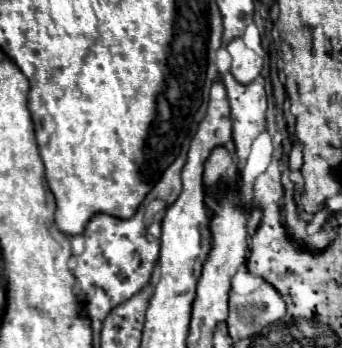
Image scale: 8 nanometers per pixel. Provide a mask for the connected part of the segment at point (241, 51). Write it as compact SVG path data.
M234 38L228 44L228 52L232 56L232 68L230 68L230 72L234 74L234 78L240 84L250 84L256 76L260 76L262 58L256 52L252 52L250 48L246 48L246 44L242 42L242 38Z

